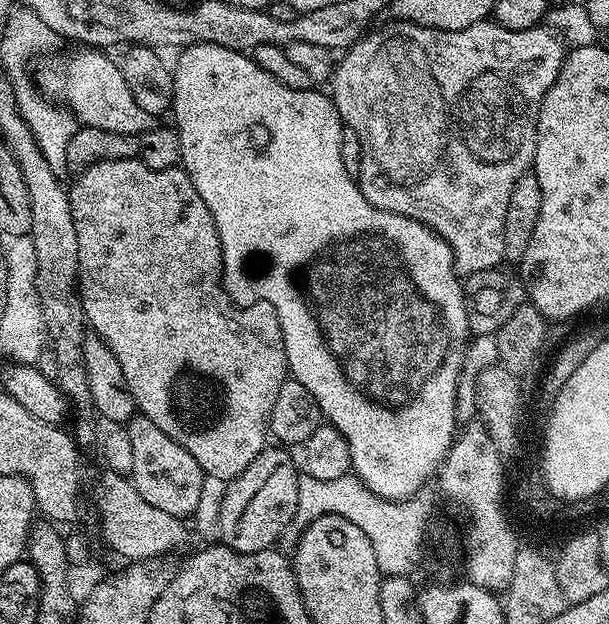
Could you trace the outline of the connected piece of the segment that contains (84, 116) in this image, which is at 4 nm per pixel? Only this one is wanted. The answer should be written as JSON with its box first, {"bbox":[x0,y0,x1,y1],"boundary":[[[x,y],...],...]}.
{"bbox":[34,47,159,136],"boundary":[[[80,47],[65,56],[44,55],[34,63],[34,83],[44,97],[67,106],[86,126],[137,136],[152,130],[159,124],[156,115],[138,107],[118,63],[104,54],[95,48]]]}

